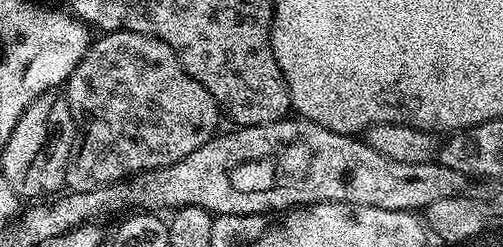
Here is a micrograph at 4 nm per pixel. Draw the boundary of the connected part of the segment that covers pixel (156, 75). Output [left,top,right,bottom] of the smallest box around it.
[64,31,222,192]

